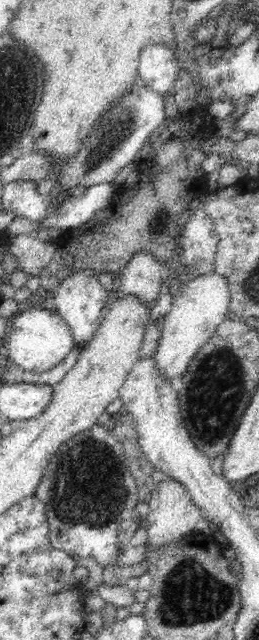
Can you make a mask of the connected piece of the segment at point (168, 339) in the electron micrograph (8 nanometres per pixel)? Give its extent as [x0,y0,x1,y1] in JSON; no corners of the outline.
[153,272,230,379]

